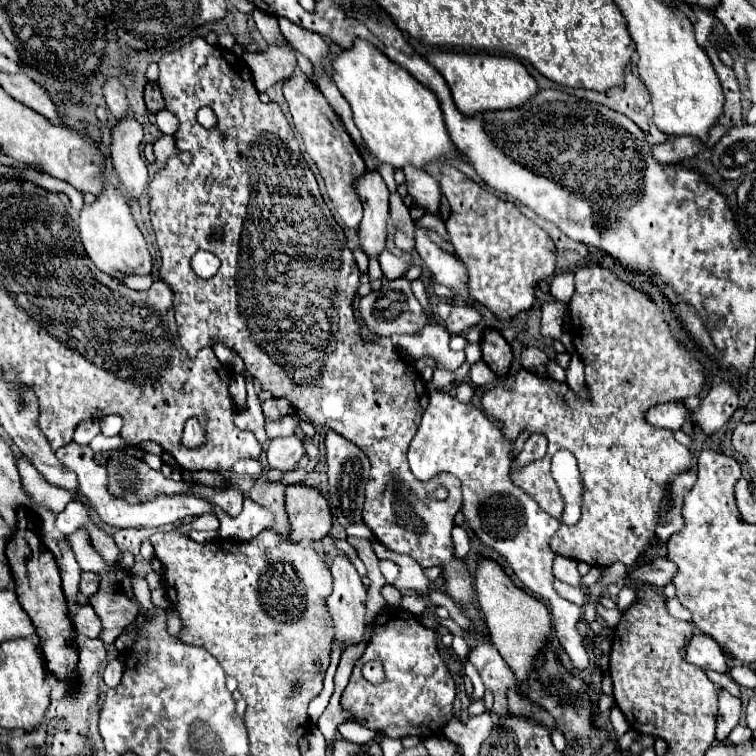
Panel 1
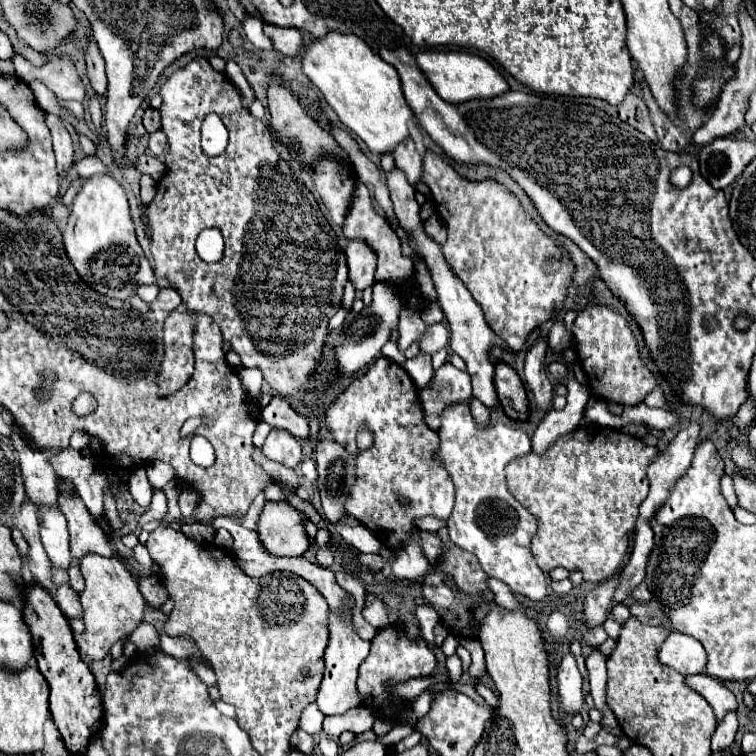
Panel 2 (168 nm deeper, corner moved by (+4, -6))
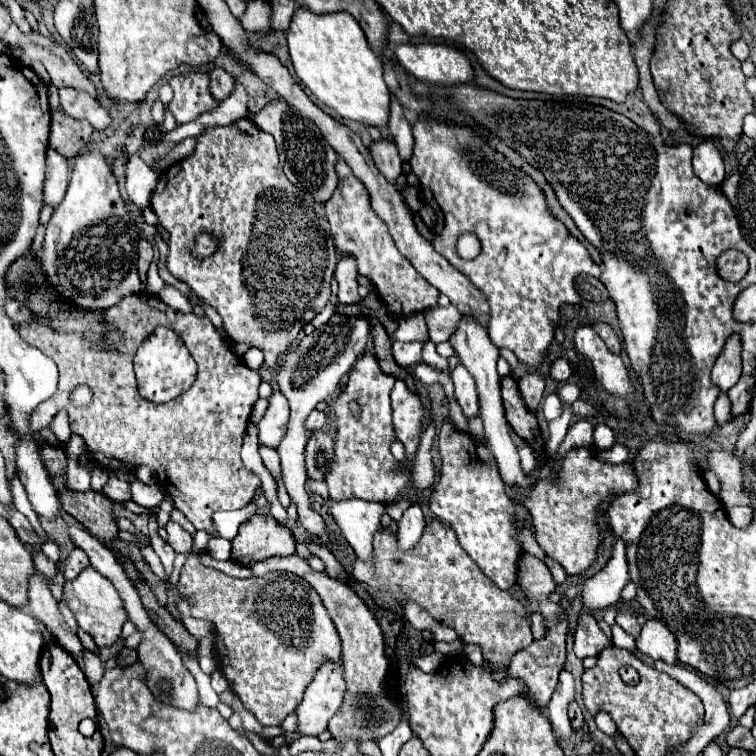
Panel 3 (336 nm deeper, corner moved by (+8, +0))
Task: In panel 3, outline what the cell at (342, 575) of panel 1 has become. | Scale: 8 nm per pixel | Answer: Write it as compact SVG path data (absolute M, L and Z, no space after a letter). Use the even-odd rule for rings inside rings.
M342 662L320 668L312 684L306 688L302 702L294 710L298 718L296 732L304 736L318 736L324 732L330 716L336 714L340 700L344 700L344 688Z

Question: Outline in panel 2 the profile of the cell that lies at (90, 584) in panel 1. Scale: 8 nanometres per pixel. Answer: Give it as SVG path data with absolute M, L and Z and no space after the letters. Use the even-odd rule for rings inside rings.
M72 560L72 566L68 570L68 576L70 576L70 586L74 592L82 592L84 590L84 578L80 574L80 568L78 568L78 560Z

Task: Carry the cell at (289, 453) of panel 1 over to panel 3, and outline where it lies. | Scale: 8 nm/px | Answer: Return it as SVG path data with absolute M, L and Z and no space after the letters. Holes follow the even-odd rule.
M272 392L268 398L268 410L262 416L262 420L258 422L258 430L260 430L260 442L276 448L276 444L280 444L280 440L284 438L284 432L288 428L288 400L282 392Z

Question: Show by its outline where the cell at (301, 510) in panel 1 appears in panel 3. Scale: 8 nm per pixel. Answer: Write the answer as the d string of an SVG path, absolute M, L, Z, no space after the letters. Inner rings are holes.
M252 516L232 540L232 560L248 566L272 556L292 556L296 540L292 532L272 516Z

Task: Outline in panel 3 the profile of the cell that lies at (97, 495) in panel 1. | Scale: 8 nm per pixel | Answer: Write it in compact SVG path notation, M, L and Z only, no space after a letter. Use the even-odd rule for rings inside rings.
M78 458L68 460L68 466L64 468L64 486L72 492L90 490L90 472L78 466Z

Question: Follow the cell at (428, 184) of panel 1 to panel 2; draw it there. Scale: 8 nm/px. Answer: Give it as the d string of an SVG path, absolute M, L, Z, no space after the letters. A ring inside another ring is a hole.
M412 140L402 142L402 146L396 148L394 162L396 162L396 168L404 172L404 176L408 178L408 182L412 186L416 186L422 180L422 158L414 150L414 142Z

